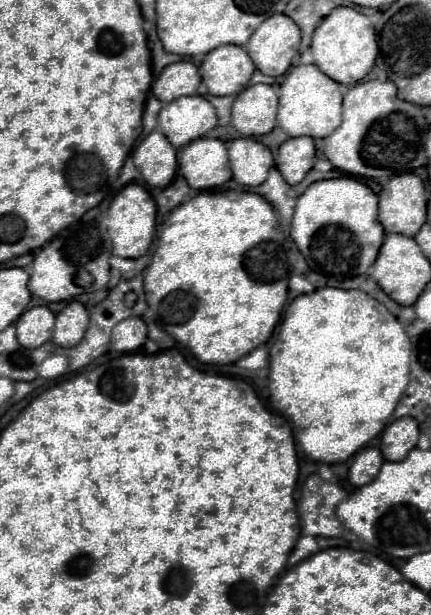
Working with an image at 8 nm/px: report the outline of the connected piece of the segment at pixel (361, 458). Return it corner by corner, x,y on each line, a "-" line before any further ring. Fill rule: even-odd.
373,448
363,450
355,458
353,466
349,468
349,480
351,480
351,484
355,484
359,488
365,486
365,484
369,484
379,474
379,470
381,470
383,464
385,464
385,460
383,460
381,452
373,450

